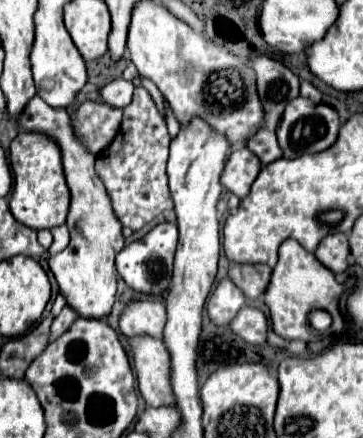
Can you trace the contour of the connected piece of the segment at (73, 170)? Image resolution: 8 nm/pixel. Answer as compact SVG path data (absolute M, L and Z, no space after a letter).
M35 96L19 116L19 122L29 132L43 132L59 142L63 154L63 168L67 184L71 188L71 208L67 216L67 226L71 232L69 246L49 258L49 268L59 282L61 294L67 296L67 304L75 308L85 318L103 318L111 312L115 300L115 256L125 246L123 226L115 218L109 194L95 172L95 154L75 138L69 112L55 110L47 106L39 96Z

